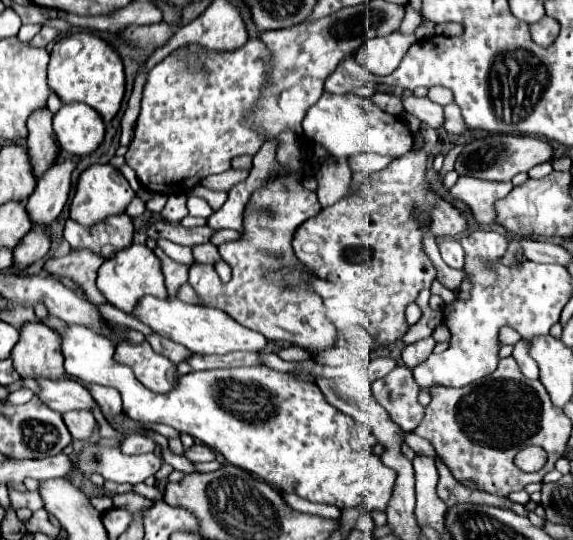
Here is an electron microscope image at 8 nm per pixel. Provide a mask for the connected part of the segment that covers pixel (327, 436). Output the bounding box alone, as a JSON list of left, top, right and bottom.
[63,324,395,510]

